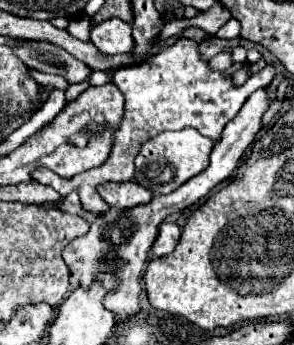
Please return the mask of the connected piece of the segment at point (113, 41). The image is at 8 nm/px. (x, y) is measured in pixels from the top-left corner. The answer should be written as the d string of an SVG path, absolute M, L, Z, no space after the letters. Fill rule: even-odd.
M107 19L105 23L91 27L91 41L99 51L109 55L131 53L135 45L131 37L131 25L121 19Z

